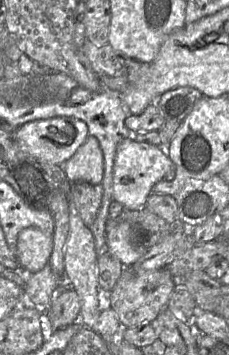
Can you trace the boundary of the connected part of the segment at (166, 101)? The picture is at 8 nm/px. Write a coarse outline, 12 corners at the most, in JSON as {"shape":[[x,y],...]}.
{"shape":[[184,86],[166,91],[155,103],[165,121],[181,124],[202,97]]}

